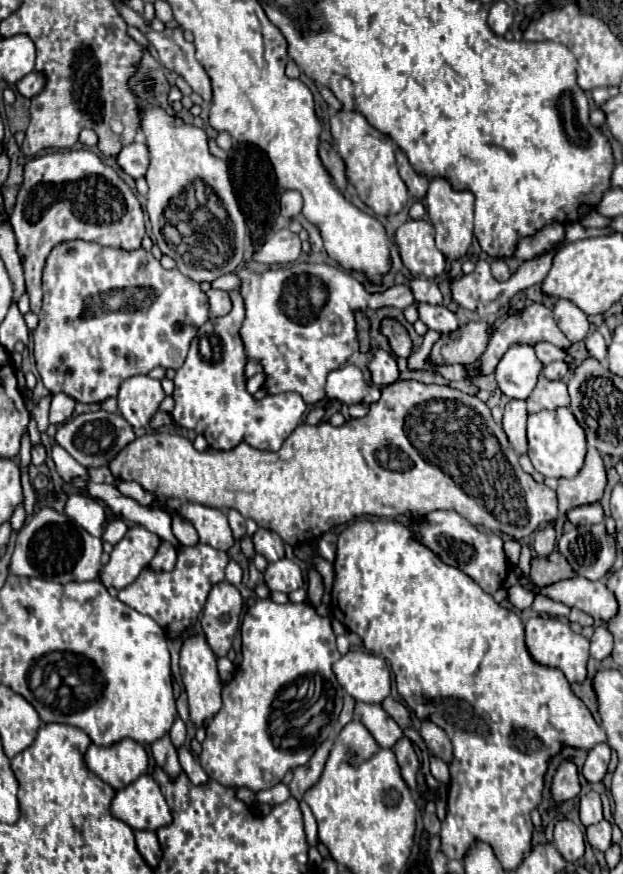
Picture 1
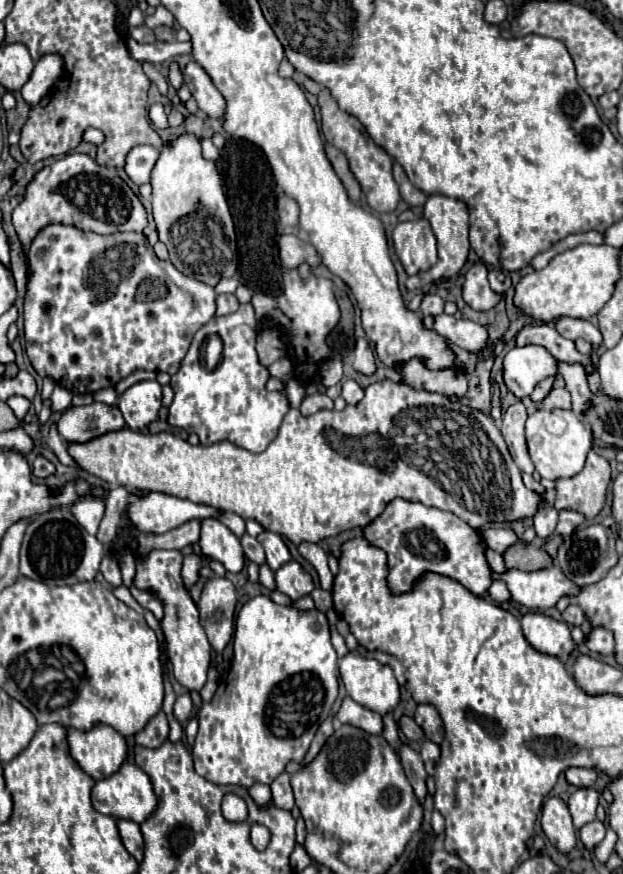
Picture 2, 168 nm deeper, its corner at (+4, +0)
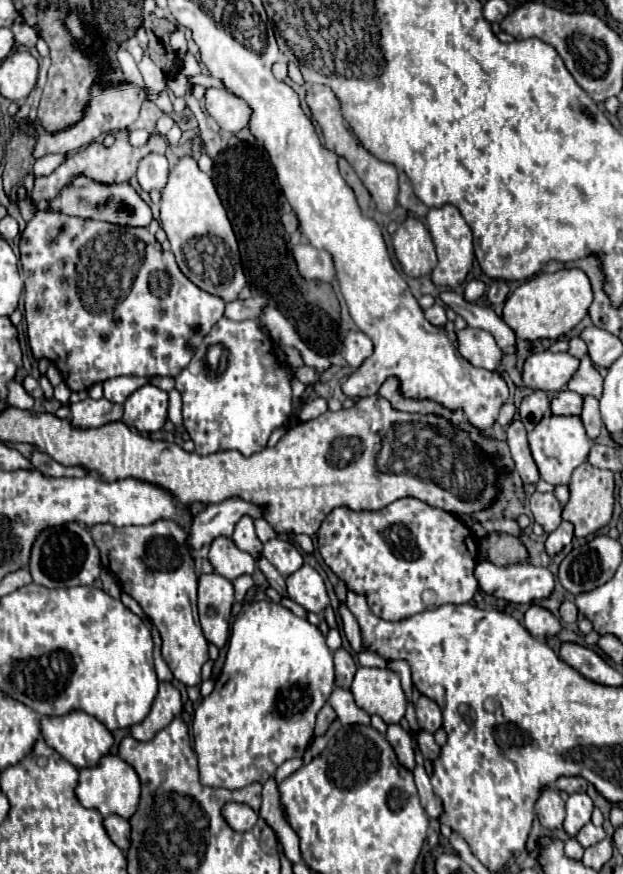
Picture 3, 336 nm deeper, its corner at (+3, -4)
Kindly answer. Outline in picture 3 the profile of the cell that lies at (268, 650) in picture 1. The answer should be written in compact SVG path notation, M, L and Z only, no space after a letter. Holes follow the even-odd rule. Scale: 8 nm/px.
M259 600L253 602L243 614L237 616L237 620L231 626L231 636L229 636L229 646L227 646L227 658L221 670L221 676L215 682L215 690L201 700L201 704L197 706L195 714L193 714L193 736L195 736L195 752L199 756L199 774L201 774L201 784L203 786L215 786L215 788L227 788L227 790L237 790L243 788L255 780L259 780L261 784L265 784L275 770L289 758L297 758L303 756L303 752L307 750L307 746L313 740L313 726L315 726L315 716L319 712L319 708L323 708L323 704L327 702L331 690L335 684L335 668L333 668L333 656L325 644L325 638L321 634L321 630L313 624L309 624L305 618L295 616L289 608L275 604L271 600Z

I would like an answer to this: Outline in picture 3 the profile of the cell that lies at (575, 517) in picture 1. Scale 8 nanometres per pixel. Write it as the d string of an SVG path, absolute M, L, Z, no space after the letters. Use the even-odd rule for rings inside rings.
M561 522L557 530L553 530L549 536L547 536L547 542L545 542L545 550L549 556L555 556L557 552L561 552L567 544L571 544L573 540L573 526L569 522Z

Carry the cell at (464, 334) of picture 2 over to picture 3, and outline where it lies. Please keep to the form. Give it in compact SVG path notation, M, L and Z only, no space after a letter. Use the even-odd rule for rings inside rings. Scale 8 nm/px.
M465 328L457 336L459 336L459 352L467 362L485 370L499 368L503 352L499 350L495 338L489 332Z

